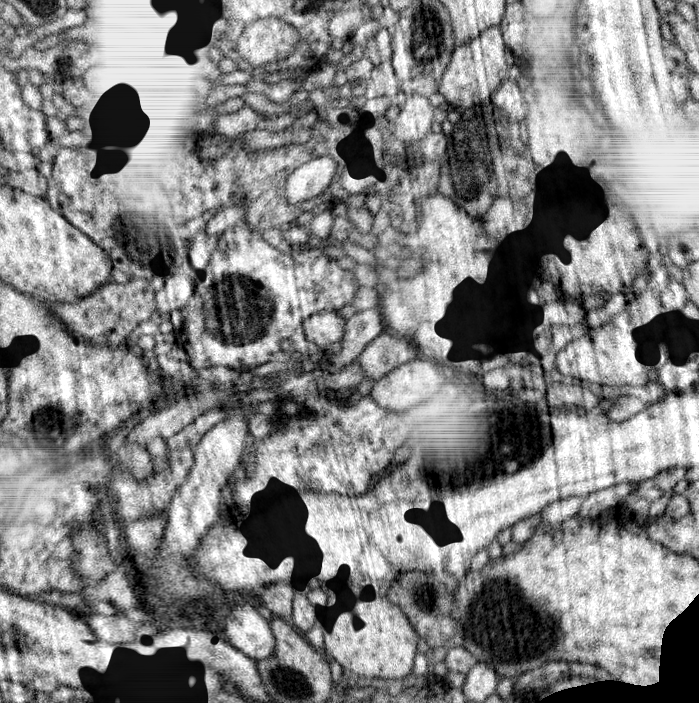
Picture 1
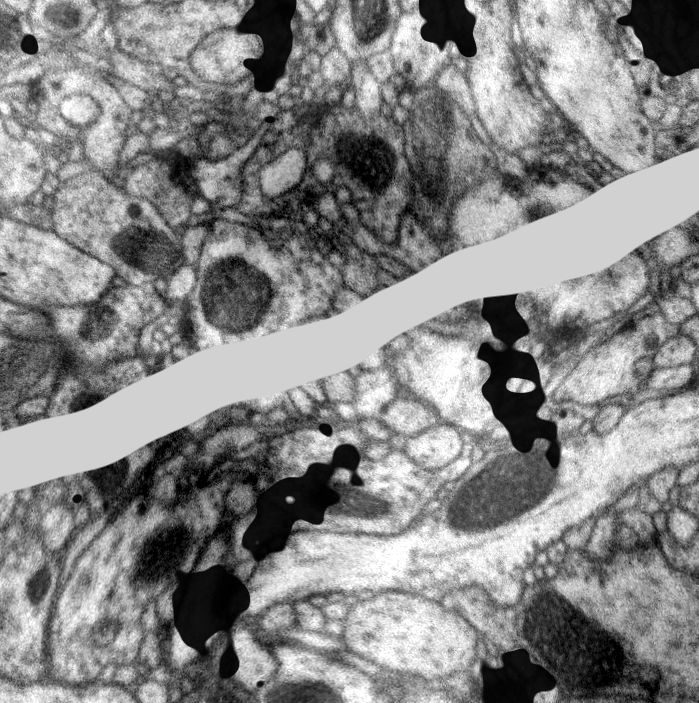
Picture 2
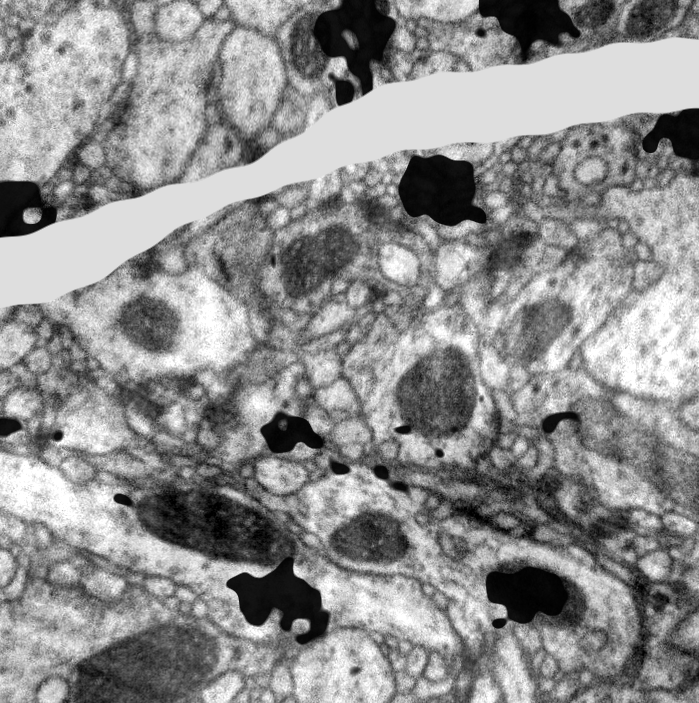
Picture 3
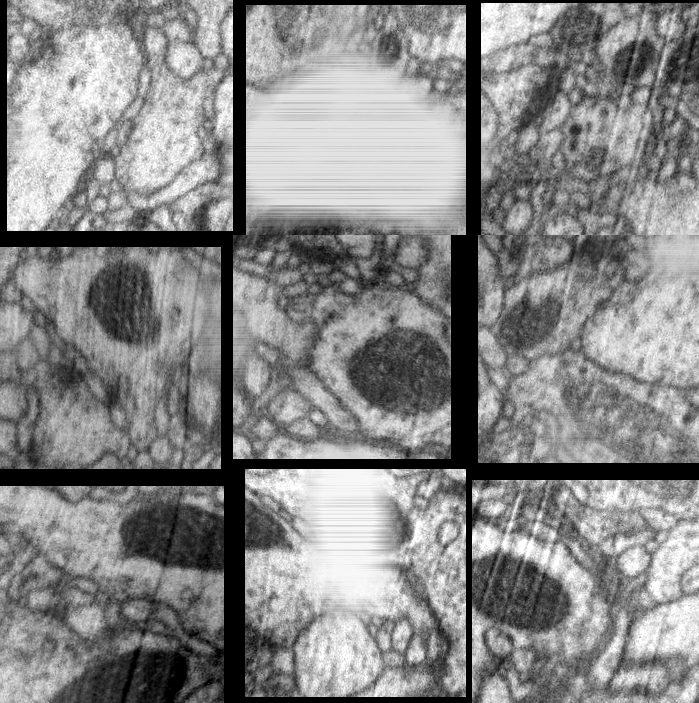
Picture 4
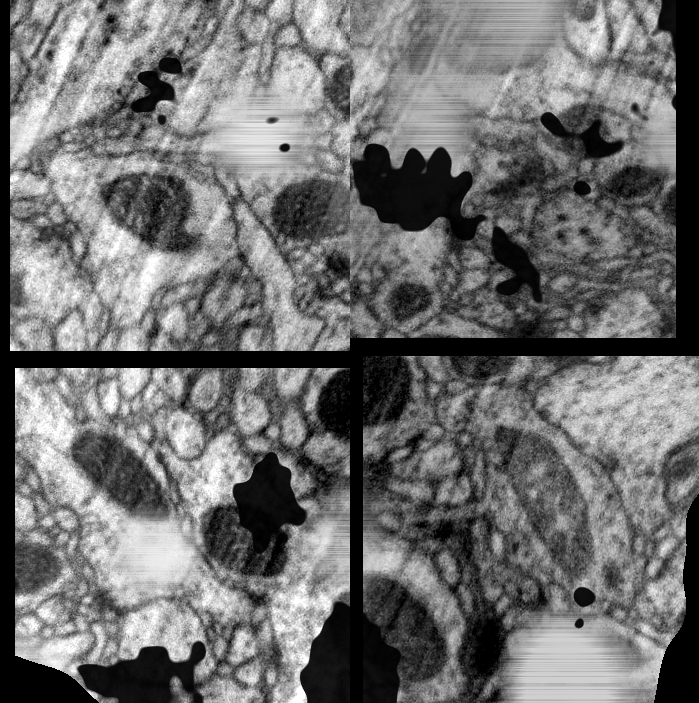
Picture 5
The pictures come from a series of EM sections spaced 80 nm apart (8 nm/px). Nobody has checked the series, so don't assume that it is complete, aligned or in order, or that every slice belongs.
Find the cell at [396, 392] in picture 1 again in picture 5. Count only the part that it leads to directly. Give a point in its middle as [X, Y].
[186, 436]

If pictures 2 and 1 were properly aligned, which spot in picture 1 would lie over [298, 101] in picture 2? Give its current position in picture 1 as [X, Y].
[339, 103]

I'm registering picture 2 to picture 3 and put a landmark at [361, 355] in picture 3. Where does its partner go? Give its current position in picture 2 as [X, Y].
[319, 260]

